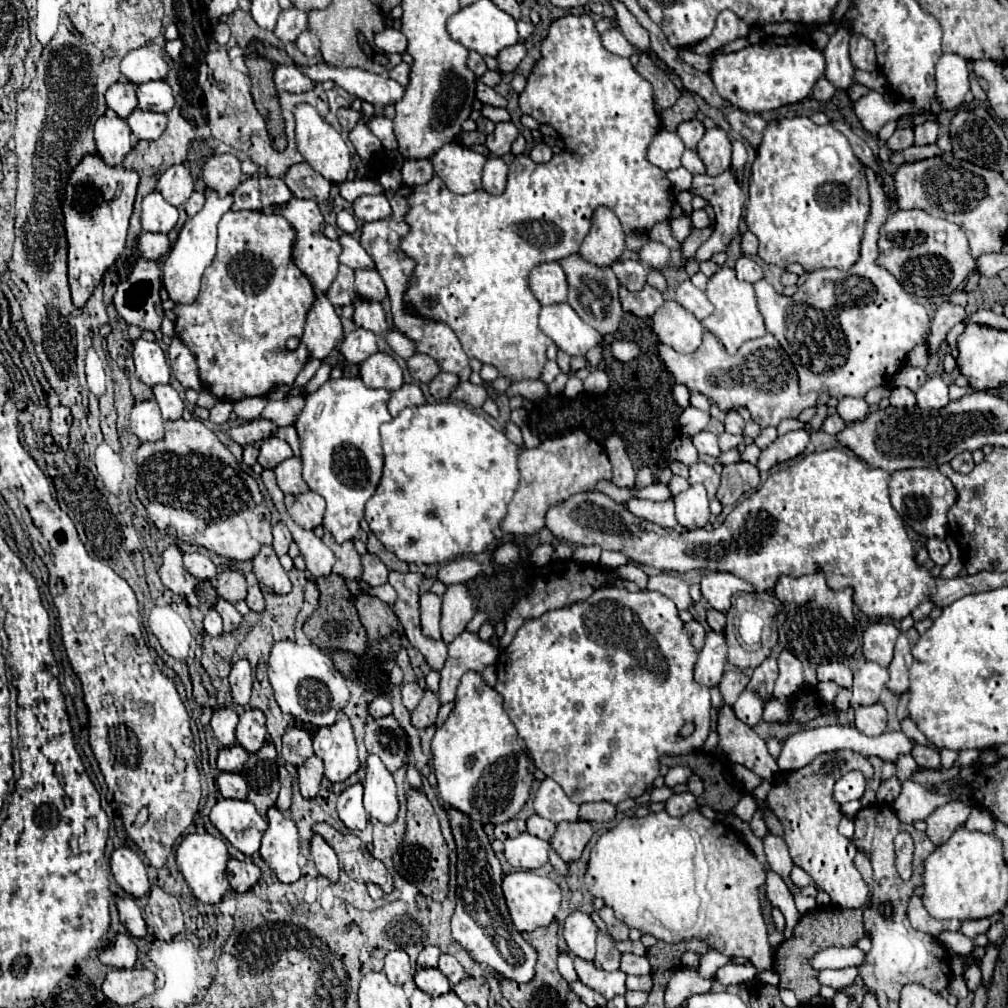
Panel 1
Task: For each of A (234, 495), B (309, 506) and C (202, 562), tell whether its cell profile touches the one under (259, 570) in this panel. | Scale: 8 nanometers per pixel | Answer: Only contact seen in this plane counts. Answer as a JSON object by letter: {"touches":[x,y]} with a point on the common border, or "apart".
{"A":{"touches":[260,548]},"B":"apart","C":"apart"}

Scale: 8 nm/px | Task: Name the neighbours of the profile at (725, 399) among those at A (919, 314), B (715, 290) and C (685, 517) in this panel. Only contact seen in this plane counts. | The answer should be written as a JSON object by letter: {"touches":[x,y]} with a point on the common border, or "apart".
{"A":{"touches":[792,363]},"B":{"touches":[724,348]},"C":"apart"}

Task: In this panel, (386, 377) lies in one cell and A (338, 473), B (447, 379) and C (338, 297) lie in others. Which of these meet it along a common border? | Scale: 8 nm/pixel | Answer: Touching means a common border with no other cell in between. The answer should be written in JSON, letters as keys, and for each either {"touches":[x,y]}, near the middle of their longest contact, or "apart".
{"A":{"touches":[373,388]},"B":"apart","C":"apart"}

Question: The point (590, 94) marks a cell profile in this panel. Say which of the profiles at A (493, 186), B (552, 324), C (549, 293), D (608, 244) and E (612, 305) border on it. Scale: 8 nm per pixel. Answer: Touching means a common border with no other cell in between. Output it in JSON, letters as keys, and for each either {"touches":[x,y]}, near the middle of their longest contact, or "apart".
{"A":{"touches":[504,188]},"B":{"touches":[540,326]},"C":{"touches":[528,280]},"D":{"touches":[591,219]},"E":{"touches":[567,255]}}

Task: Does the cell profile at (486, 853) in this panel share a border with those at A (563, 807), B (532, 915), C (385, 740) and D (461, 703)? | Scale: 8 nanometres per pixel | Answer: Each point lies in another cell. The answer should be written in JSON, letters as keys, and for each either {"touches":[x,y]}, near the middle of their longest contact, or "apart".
{"A":"apart","B":{"touches":[507,907]},"C":"apart","D":{"touches":[465,813]}}

